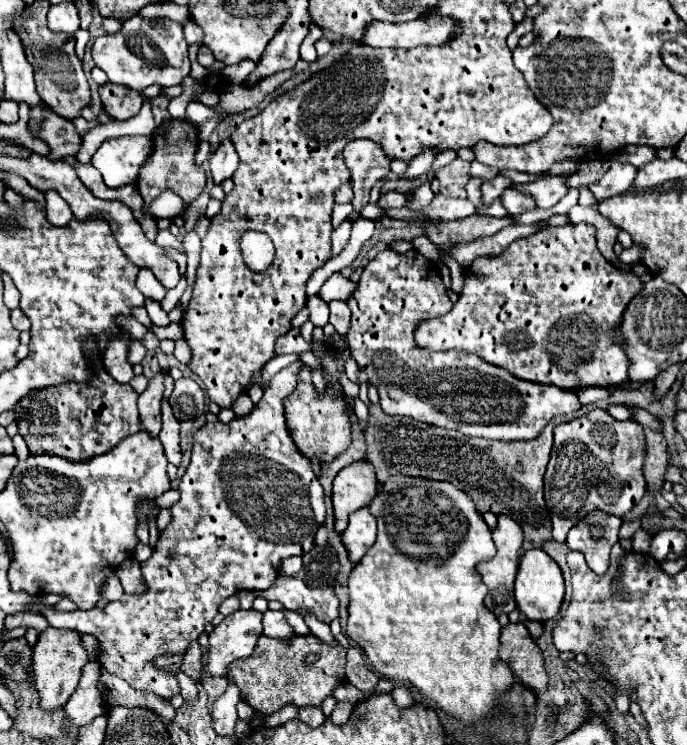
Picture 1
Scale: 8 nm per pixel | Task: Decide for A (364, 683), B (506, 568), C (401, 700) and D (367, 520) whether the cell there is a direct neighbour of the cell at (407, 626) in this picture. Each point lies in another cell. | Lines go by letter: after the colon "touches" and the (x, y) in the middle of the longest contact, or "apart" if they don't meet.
A: touches (366, 660)
B: touches (485, 598)
C: touches (407, 685)
D: touches (376, 535)

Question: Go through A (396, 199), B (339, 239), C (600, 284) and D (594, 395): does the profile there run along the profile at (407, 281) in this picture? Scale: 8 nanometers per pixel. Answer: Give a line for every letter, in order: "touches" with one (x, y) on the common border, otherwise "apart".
A: apart
B: apart
C: touches (479, 356)
D: touches (579, 398)

